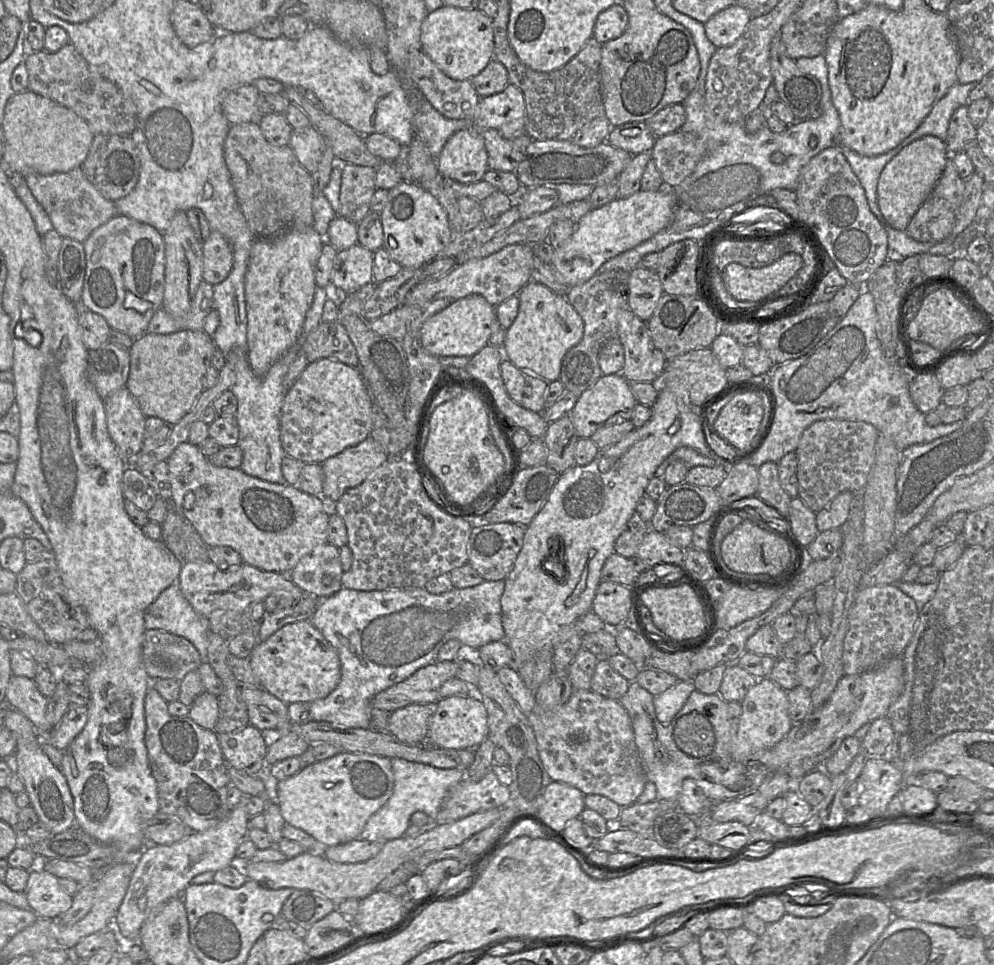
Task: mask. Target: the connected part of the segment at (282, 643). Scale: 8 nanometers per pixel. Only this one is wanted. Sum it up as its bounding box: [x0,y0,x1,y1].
[249,620,341,704]

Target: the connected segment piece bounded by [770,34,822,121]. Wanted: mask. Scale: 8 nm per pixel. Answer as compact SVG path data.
M776 35L770 46L770 65L778 100L787 105L797 121L816 120L822 115L819 81L798 69Z

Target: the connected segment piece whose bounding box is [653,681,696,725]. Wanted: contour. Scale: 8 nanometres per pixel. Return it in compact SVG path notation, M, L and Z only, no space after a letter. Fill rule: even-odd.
M677 681L663 693L654 696L653 705L657 719L668 725L695 689L692 681Z

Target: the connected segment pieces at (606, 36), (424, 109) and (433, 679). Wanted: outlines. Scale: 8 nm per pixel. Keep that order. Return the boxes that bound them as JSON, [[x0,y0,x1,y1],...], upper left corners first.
[[593,2,628,44],[421,99,473,159],[371,661,456,712]]

